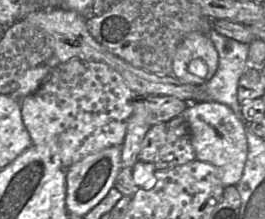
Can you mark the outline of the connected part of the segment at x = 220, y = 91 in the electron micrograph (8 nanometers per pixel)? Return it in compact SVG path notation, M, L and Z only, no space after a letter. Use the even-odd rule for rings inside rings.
M211 30L208 37L219 56L217 71L206 83L198 85L197 101L225 104L242 119L242 106L237 97L238 82L249 67L249 46Z

